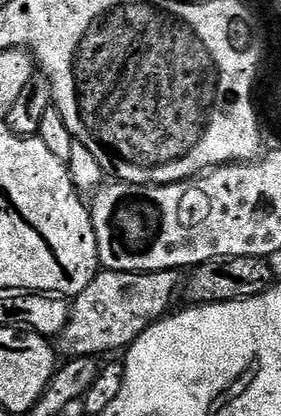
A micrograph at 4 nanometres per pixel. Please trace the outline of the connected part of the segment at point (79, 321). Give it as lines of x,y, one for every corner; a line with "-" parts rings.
101,270
94,281
71,300
72,316
64,332
58,336
59,350
73,359
95,356
95,351
123,352
135,344
136,338
147,327
160,322
173,310
172,302
179,291
181,294
180,271

